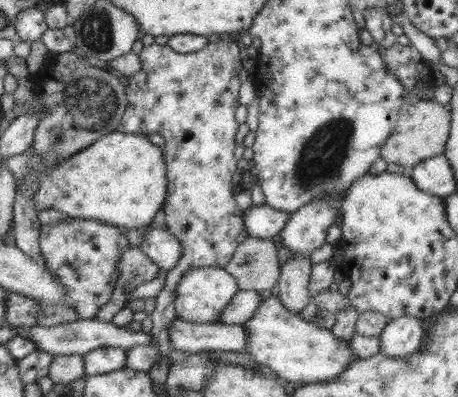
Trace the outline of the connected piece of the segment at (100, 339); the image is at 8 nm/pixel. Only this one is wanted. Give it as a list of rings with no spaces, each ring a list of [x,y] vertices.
[[[76,319],[74,322],[56,324],[56,326],[36,325],[30,328],[16,327],[16,334],[22,337],[30,337],[36,343],[36,350],[40,349],[53,355],[85,355],[87,352],[98,348],[123,348],[128,350],[132,346],[150,345],[152,342],[152,333],[140,331],[132,331],[118,326],[112,321],[100,322],[100,320],[92,319]]]

